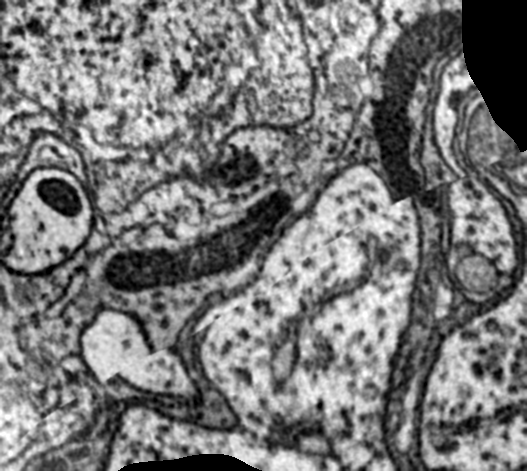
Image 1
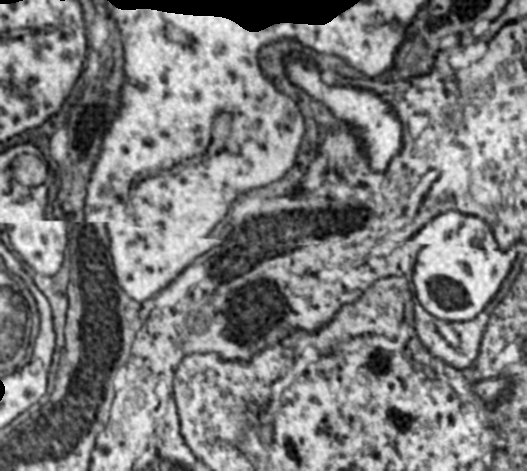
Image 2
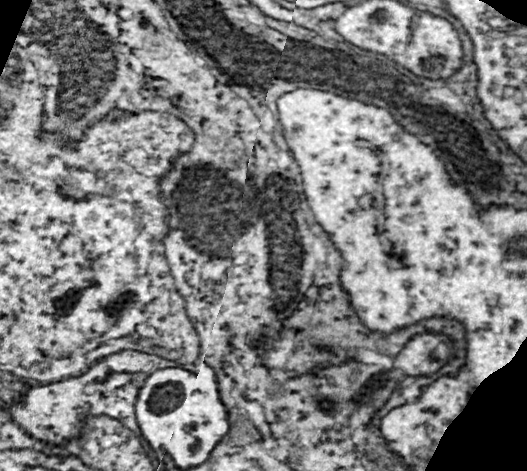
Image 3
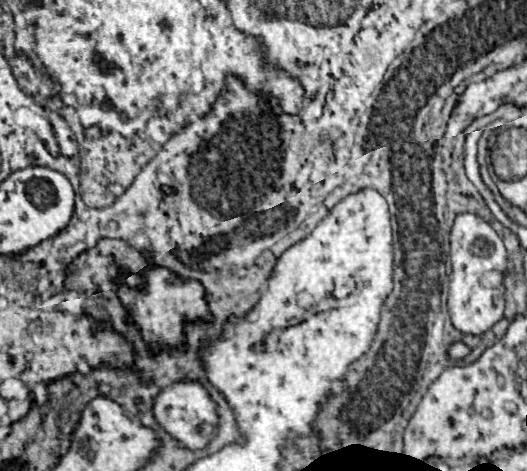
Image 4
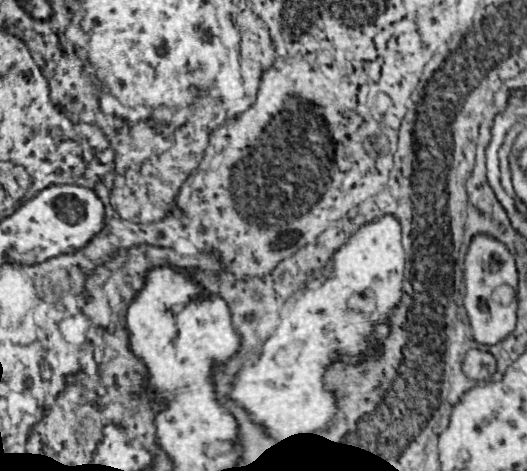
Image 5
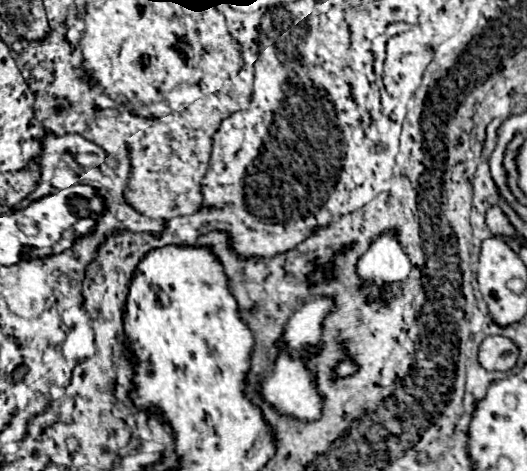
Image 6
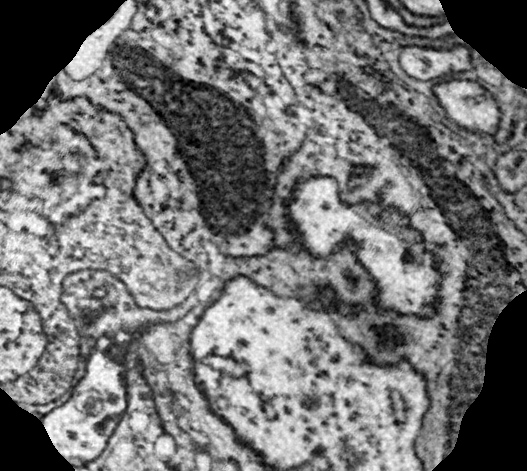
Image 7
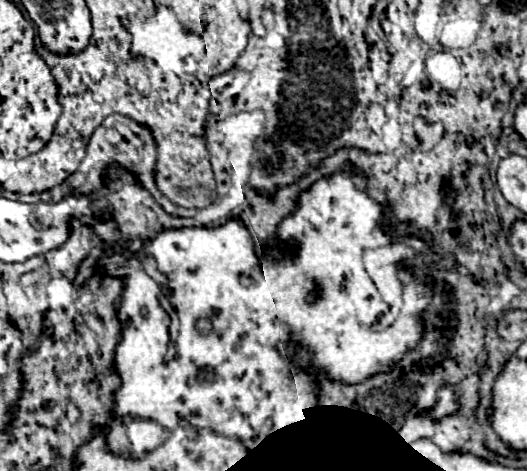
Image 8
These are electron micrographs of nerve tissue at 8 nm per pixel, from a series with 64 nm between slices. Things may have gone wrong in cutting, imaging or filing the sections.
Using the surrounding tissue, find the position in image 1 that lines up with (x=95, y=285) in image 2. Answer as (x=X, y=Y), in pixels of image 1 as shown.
(x=401, y=175)

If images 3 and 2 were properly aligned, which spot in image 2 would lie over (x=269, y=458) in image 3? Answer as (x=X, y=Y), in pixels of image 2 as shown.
(x=458, y=159)

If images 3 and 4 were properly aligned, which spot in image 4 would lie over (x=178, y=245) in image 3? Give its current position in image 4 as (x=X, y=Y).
(x=190, y=148)

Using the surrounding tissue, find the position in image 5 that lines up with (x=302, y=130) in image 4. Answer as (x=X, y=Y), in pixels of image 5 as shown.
(x=346, y=139)

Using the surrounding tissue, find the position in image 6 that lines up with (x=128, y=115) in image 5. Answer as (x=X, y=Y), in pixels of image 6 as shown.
(x=116, y=126)

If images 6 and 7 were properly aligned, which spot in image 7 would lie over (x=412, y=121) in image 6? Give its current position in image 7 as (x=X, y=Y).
(x=286, y=52)

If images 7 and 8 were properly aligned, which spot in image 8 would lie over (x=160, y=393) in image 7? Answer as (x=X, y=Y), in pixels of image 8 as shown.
(x=103, y=261)

